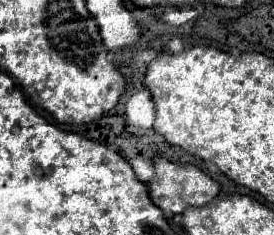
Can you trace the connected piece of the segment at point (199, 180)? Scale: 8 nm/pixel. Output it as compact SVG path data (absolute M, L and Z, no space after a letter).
M158 156L154 160L154 168L156 168L156 180L152 184L148 184L148 192L150 192L152 202L164 212L182 214L190 206L198 206L200 208L200 206L210 204L220 194L220 184L214 182L208 174L204 174L202 170L198 170L192 164L168 162L166 158Z

